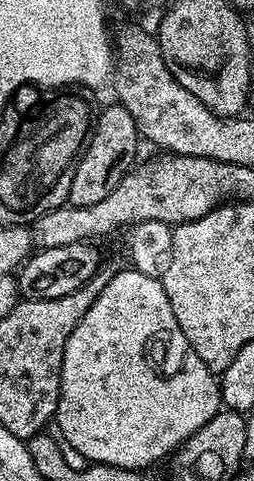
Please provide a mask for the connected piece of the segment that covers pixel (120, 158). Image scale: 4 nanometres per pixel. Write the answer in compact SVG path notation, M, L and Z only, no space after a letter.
M112 102L107 108L103 107L94 122L82 155L78 157L69 173L69 203L76 207L88 207L107 198L126 173L135 167L136 161L139 159L139 157L137 158L138 142L140 143L140 135L136 122L133 121L128 110L119 102Z

